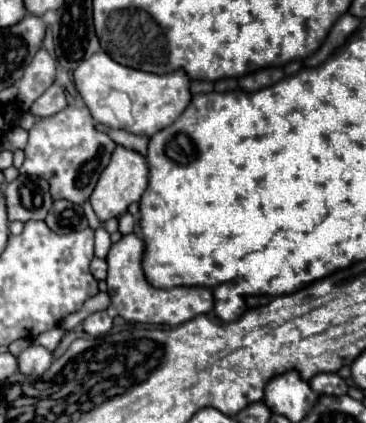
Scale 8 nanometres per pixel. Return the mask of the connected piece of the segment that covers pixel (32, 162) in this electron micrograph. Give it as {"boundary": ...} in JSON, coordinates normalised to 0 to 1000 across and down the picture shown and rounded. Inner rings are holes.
{"boundary":[[[178,253],[145,277],[107,281],[79,310],[68,348],[68,385],[57,409],[101,414],[134,428],[145,470],[183,470],[199,480],[232,480],[260,447],[276,404],[292,395],[314,352],[309,329],[254,300],[254,281],[238,253]]]}

